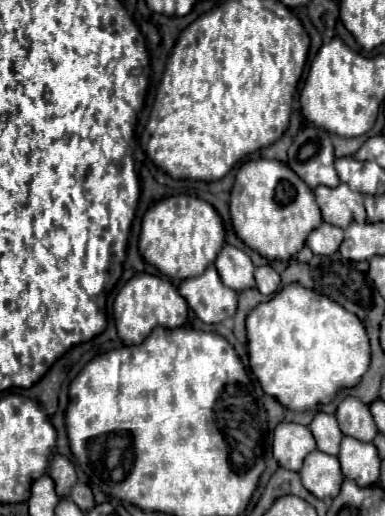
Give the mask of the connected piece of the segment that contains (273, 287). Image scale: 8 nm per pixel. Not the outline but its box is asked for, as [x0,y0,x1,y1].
[255,265,281,295]

